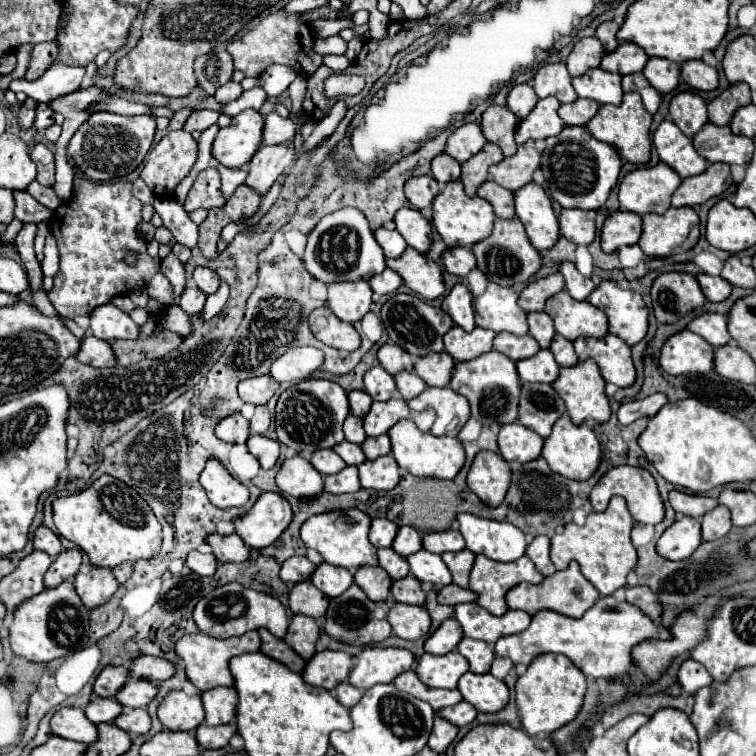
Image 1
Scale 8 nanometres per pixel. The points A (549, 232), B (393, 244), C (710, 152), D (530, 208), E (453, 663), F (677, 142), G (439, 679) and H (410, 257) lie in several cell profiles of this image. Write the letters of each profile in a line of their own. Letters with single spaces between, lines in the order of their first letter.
A D
B
C
E G
F
H

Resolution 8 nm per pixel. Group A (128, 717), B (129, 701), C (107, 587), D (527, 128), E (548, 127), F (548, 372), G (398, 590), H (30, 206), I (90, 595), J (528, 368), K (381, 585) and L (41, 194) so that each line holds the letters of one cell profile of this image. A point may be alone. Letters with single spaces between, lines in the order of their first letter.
A
B
C I
D E
F J
G
H
K
L

